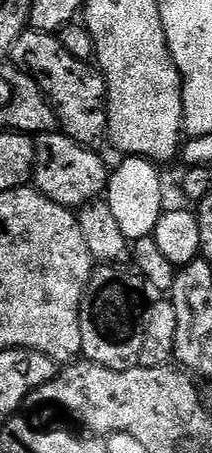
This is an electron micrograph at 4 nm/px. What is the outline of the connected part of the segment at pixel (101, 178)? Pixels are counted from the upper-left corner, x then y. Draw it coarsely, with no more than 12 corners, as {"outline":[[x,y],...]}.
{"outline":[[62,131],[35,140],[33,184],[78,210],[104,195],[109,167]]}

